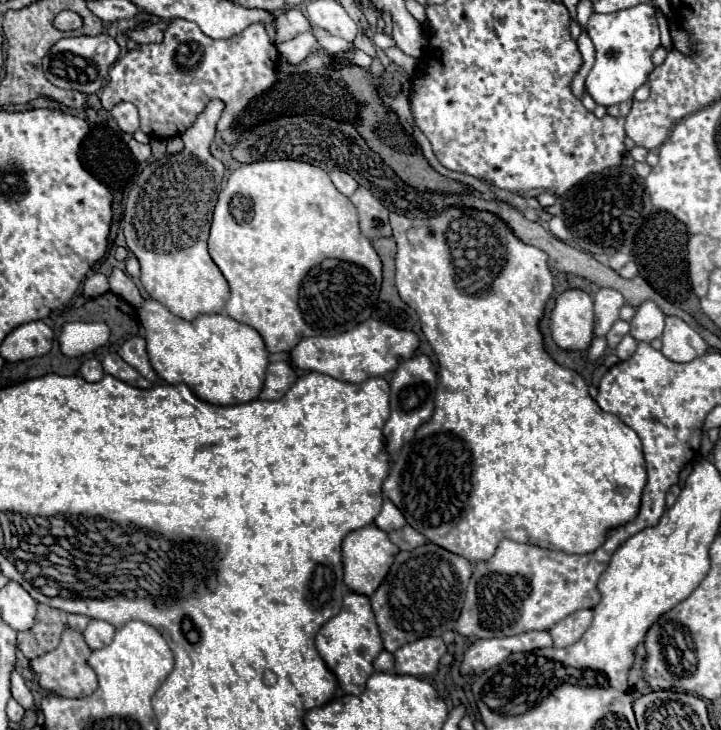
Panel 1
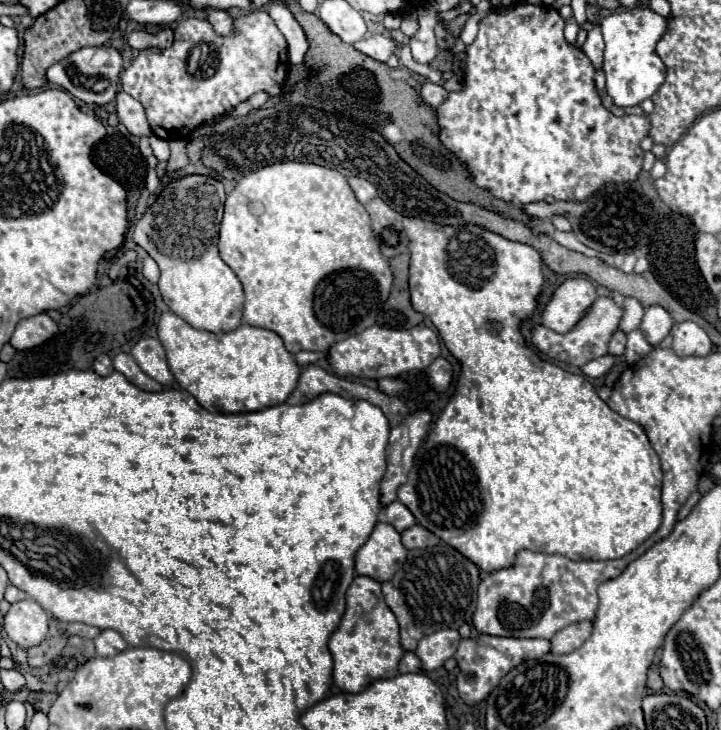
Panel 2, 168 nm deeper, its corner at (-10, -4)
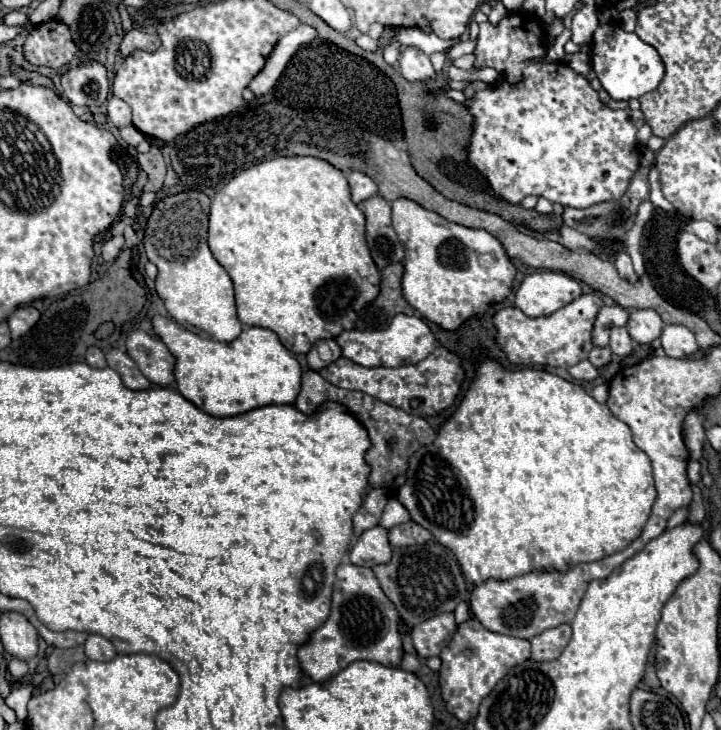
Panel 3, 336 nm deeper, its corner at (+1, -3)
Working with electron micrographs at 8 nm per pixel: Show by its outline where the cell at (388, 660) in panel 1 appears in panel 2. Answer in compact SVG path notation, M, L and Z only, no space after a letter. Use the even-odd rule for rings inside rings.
M408 651L400 661L400 673L418 673L418 671L422 671L422 663L416 657L416 653Z

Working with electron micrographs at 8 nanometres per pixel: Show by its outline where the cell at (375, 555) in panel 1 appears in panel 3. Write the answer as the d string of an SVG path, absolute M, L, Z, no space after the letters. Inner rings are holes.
M373 526L365 530L357 542L351 546L349 560L355 566L365 566L365 568L375 568L379 564L387 564L391 560L391 544L389 544L389 534L383 526Z

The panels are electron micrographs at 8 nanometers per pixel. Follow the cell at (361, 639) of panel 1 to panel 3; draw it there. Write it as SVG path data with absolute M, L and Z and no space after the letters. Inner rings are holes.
M345 560L337 568L331 614L327 622L319 630L315 630L309 642L301 648L301 658L305 660L301 662L303 672L313 682L323 684L355 660L399 666L401 654L403 646L401 634L397 630L397 610L393 610L385 594L381 594L381 586L371 568L353 566L349 560Z

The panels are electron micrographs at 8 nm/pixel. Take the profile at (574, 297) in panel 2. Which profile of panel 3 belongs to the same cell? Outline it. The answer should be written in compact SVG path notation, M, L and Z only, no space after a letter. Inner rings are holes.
M535 272L535 274L529 274L519 286L515 294L515 304L529 318L541 318L541 316L551 316L553 312L561 310L569 300L579 298L581 292L583 292L581 284L563 272Z

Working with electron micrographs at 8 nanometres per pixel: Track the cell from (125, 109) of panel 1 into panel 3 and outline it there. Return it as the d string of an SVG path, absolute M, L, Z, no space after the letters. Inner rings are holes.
M111 96L109 102L107 102L107 116L117 128L131 126L131 108L129 108L129 104L125 104L123 100L119 100L115 96Z

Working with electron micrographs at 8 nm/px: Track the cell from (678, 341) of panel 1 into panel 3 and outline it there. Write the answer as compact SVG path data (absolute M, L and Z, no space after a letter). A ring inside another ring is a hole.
M679 324L665 326L661 334L661 342L663 342L665 354L669 354L671 358L685 358L699 350L695 334L689 328Z

